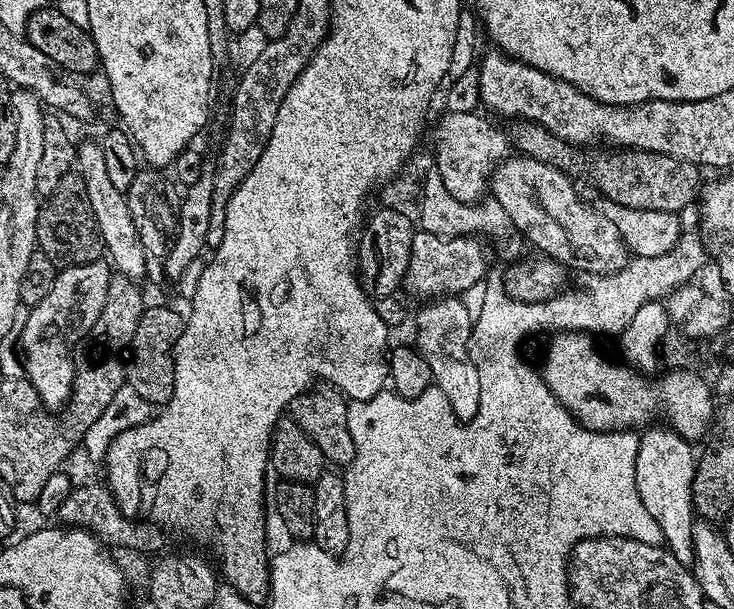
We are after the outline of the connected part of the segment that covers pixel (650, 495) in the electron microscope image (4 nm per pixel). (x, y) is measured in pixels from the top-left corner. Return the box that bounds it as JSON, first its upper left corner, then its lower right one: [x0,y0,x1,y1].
[635,426,696,567]

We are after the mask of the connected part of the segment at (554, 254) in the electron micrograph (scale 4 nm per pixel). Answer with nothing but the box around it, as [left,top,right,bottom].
[490,154,630,274]

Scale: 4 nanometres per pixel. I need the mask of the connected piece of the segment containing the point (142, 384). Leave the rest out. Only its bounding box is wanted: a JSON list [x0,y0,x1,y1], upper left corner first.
[126,307,185,406]

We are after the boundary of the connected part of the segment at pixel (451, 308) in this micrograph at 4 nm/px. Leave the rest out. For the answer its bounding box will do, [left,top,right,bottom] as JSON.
[414,296,480,421]

